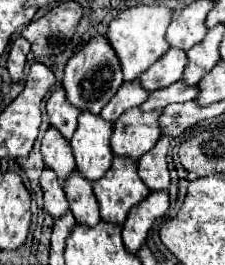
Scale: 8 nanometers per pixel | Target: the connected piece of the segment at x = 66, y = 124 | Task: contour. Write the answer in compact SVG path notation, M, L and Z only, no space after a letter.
M55 89L51 93L51 97L47 101L47 115L49 115L51 127L55 127L69 141L73 137L75 127L77 127L79 109L69 105L63 89Z

